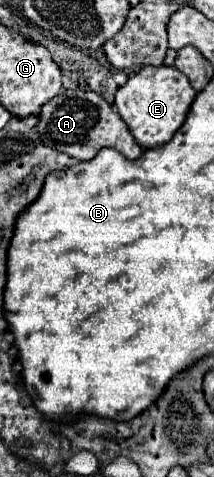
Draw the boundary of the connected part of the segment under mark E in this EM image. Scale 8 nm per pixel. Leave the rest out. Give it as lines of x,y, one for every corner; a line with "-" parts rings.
144,66
134,76
130,76
122,88
118,88
114,104
128,130
132,132
136,144
142,148
154,148
166,144
184,124
194,98
196,90
180,70
170,66

